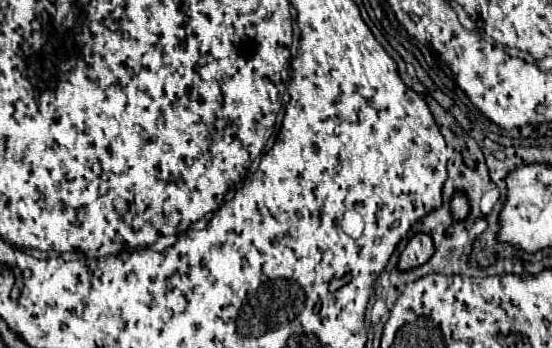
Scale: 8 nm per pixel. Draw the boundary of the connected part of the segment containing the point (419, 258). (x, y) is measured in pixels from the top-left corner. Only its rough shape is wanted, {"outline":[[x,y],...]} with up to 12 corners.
{"outline":[[427,234],[409,240],[399,258],[399,270],[423,266],[433,254]]}

